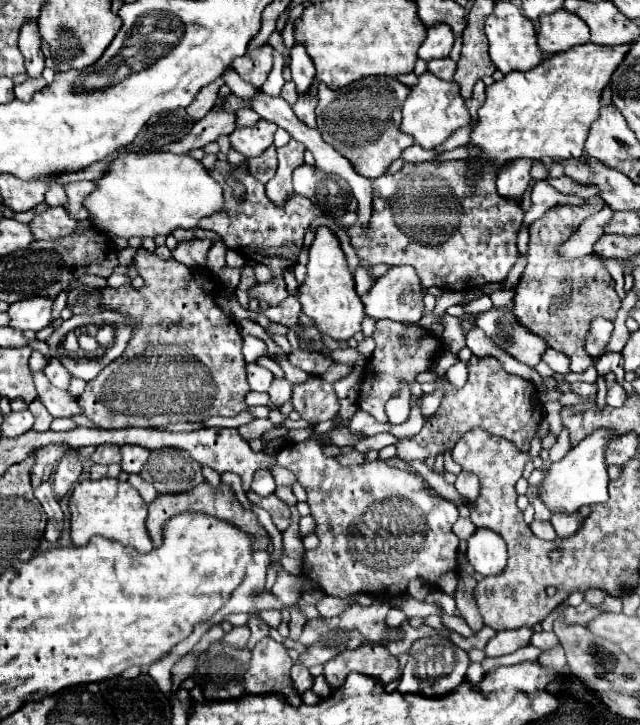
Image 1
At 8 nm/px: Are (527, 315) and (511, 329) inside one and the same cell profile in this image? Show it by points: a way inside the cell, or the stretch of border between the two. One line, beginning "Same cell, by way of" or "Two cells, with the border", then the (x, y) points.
Two cells, with the border (512, 305), (516, 319), (525, 328), (528, 328), (528, 331), (547, 340), (547, 344), (550, 347)

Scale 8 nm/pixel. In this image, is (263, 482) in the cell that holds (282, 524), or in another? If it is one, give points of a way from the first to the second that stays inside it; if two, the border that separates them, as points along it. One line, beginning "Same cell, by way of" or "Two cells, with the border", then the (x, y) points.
Two cells, with the border (250, 489), (253, 492), (259, 494), (259, 496), (267, 497), (275, 493)

